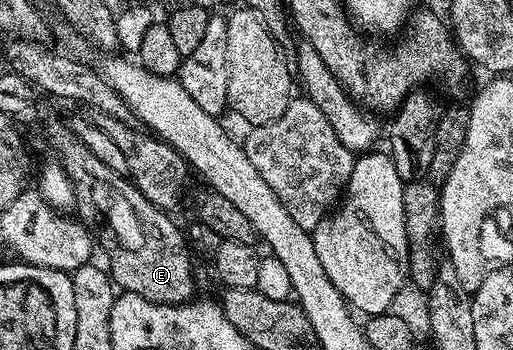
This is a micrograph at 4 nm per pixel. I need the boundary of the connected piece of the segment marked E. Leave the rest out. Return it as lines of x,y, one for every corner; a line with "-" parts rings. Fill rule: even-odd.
52,121
46,128
48,136
56,150
59,165
73,184
75,211
77,217
84,222
101,217
108,228
108,237
102,244
108,254
108,273
115,285
125,293
132,293
152,299
154,302
182,305
191,301
194,294
194,280
192,278
192,252
185,238
183,227
178,226
167,211
156,207
141,190
135,187
129,177
111,170
88,150
88,146
78,139
76,134
64,122

